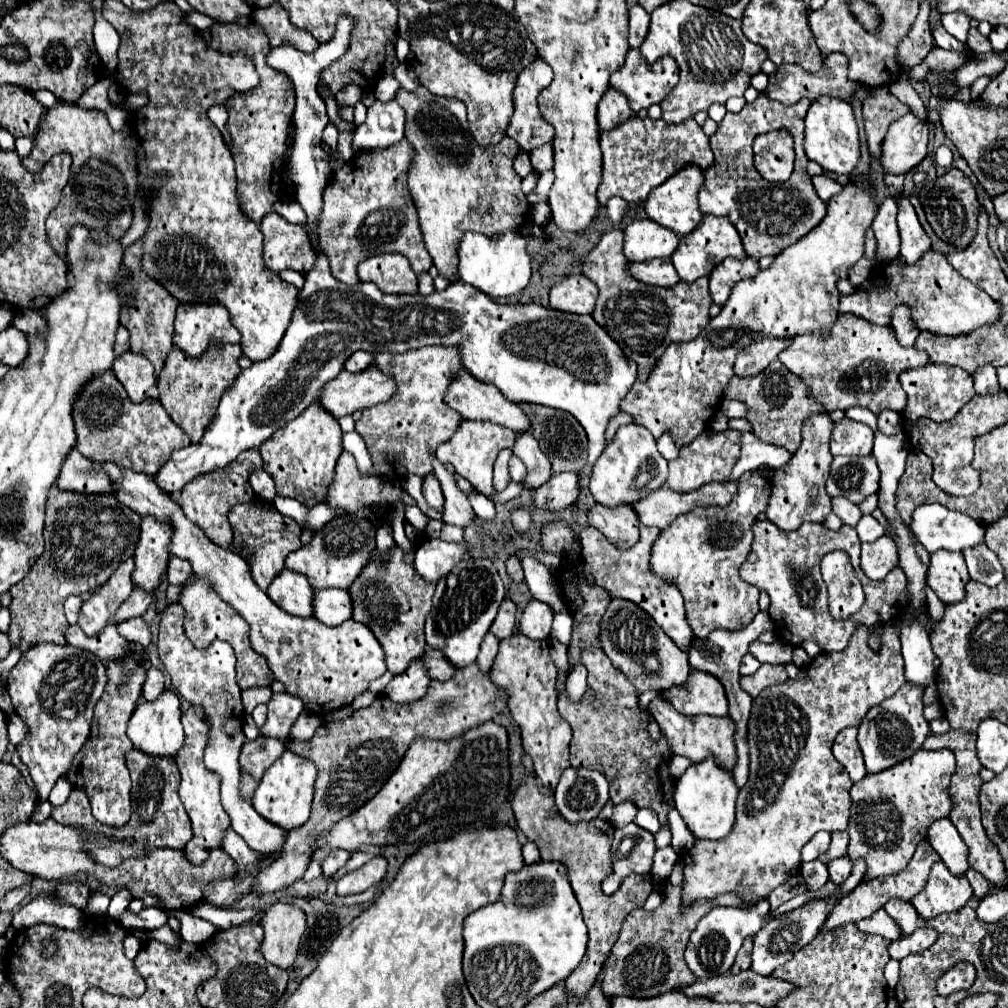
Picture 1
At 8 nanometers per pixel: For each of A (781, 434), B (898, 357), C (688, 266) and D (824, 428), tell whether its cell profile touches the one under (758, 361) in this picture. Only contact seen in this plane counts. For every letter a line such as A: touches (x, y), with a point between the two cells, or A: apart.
A: touches (756, 373)
B: touches (786, 347)
C: apart
D: apart

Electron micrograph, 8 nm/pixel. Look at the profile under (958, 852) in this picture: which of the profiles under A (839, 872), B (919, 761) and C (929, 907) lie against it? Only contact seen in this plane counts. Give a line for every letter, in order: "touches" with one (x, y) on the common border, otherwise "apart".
A: apart
B: touches (932, 823)
C: touches (950, 871)

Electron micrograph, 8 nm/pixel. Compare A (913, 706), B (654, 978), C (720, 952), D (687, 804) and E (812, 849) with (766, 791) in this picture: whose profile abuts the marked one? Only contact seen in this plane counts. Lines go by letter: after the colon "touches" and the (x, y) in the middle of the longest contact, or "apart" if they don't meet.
A: touches (879, 703)
B: touches (703, 900)
C: touches (756, 903)
D: touches (733, 824)
E: touches (809, 839)

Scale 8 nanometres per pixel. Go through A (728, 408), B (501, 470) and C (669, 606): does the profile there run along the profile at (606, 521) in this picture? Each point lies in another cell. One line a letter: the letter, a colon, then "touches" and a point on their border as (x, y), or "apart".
A: apart
B: apart
C: touches (612, 543)

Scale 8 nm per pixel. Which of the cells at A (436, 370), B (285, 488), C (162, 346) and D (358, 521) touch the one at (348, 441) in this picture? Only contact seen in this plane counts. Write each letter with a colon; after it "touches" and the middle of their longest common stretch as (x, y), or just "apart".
A: touches (366, 448)
B: touches (341, 442)
C: apart
D: apart

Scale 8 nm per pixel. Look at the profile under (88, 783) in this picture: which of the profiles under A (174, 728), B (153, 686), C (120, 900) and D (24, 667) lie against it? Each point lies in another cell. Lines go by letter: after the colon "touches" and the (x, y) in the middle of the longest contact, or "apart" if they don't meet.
A: touches (129, 720)
B: touches (143, 681)
C: apart
D: touches (91, 720)

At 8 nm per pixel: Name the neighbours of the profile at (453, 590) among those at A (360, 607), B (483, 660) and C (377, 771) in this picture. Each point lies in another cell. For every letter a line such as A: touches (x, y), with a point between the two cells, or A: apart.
A: touches (427, 614)
B: touches (480, 645)
C: touches (466, 667)

